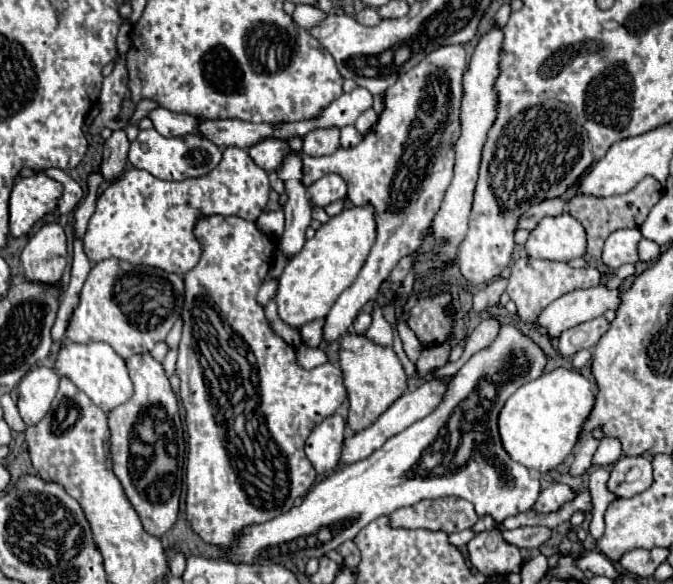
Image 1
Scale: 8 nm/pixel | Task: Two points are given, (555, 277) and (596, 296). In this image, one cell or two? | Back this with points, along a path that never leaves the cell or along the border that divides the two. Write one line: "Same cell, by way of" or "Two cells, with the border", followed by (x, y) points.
Two cells, with the border (535, 325), (536, 316), (539, 316), (539, 313), (549, 303), (558, 299), (561, 295), (577, 289), (596, 287), (600, 284)

